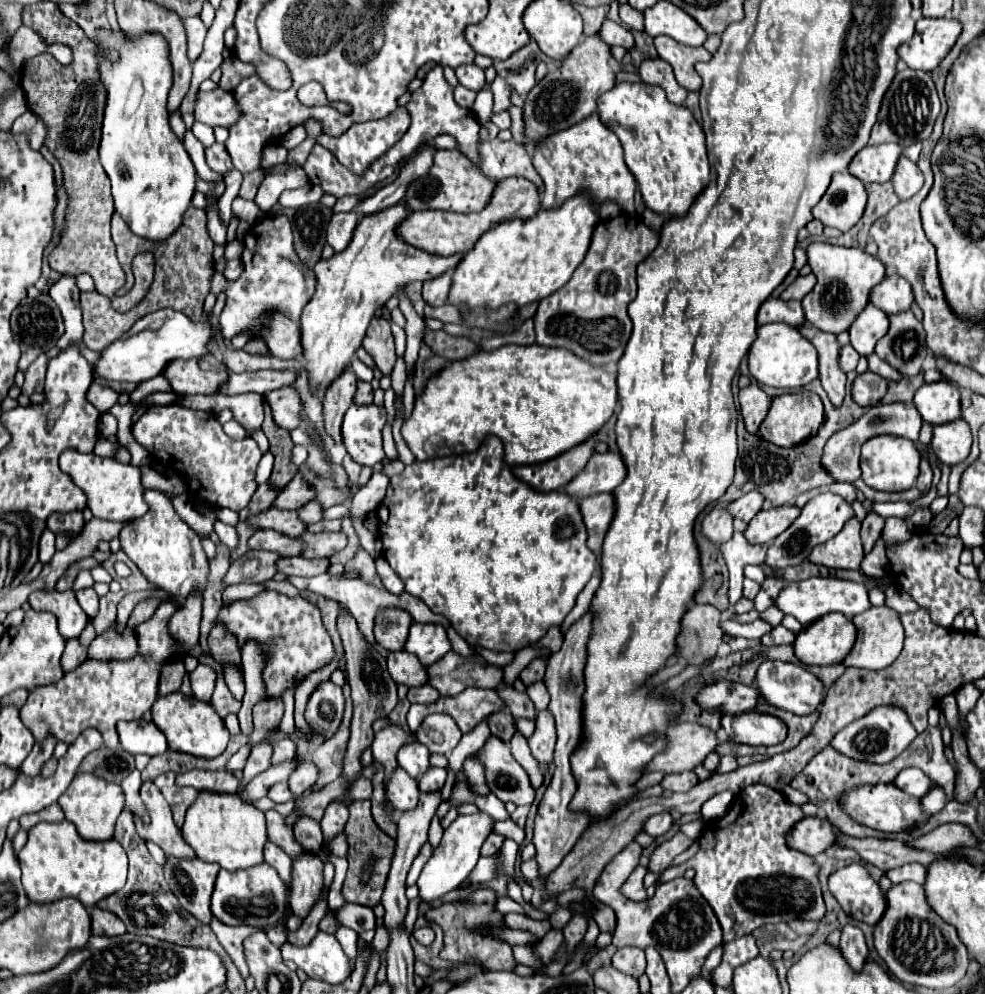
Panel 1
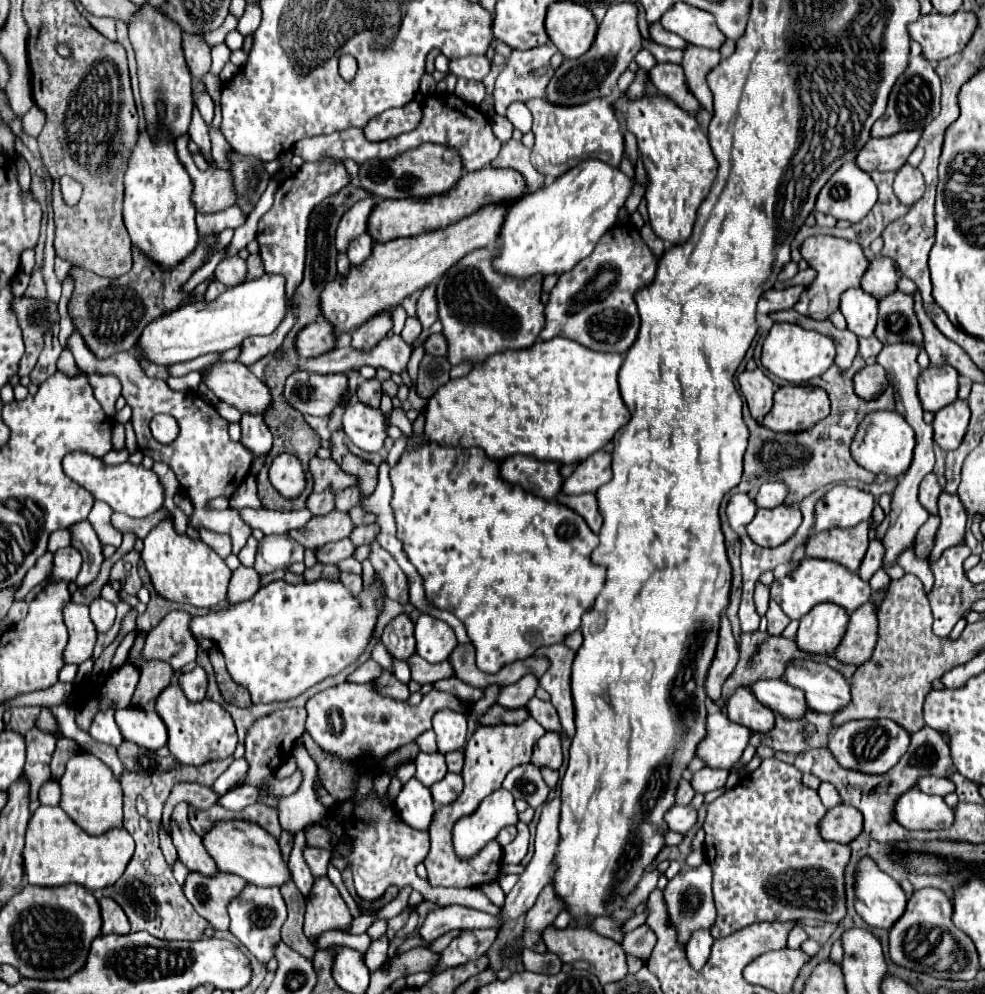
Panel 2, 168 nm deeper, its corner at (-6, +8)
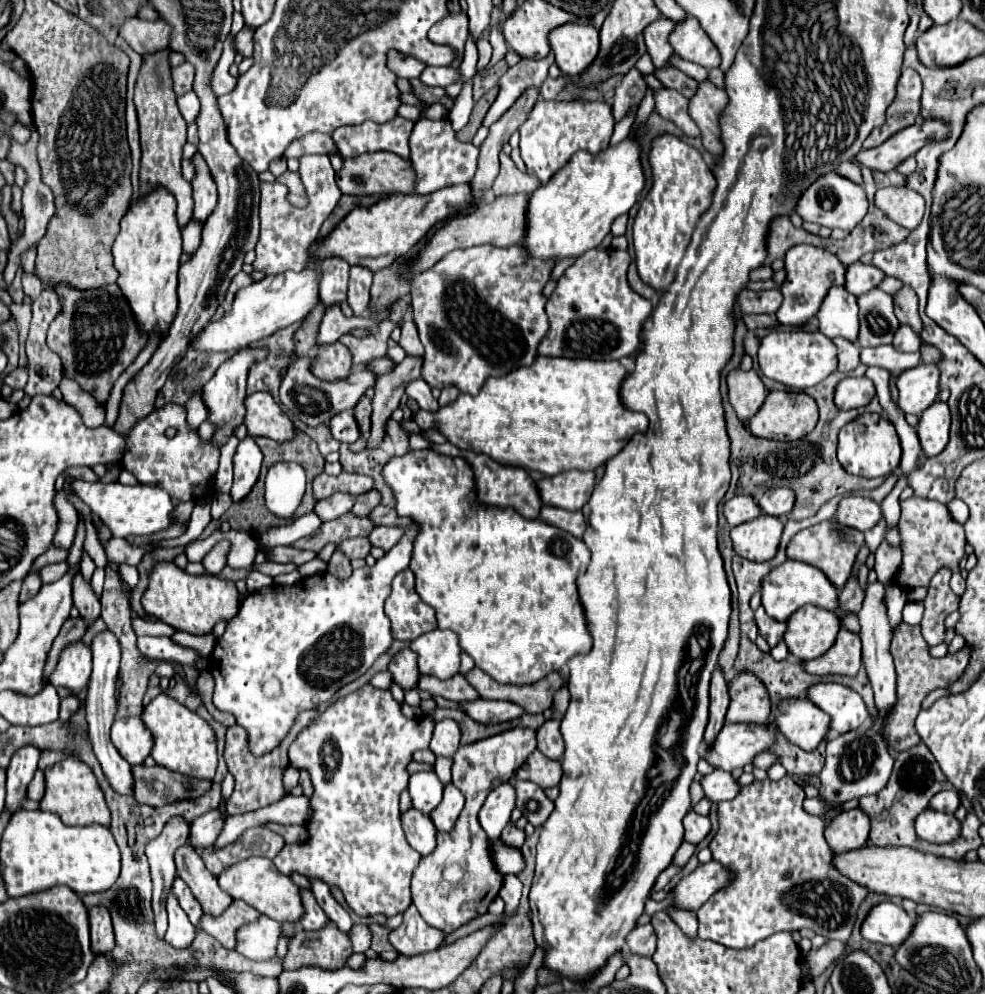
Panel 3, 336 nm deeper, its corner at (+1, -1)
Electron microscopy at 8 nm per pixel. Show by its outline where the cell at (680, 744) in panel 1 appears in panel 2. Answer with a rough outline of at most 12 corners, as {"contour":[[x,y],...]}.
{"contour":[[722,711],[706,715],[696,757],[730,769],[752,731]]}

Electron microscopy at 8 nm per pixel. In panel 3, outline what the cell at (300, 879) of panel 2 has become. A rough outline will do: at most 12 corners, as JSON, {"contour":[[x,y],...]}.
{"contour":[[301,890],[303,930],[321,930],[329,918],[309,890]]}

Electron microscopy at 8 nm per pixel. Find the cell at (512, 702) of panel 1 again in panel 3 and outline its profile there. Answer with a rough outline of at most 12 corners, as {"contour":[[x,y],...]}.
{"contour":[[547,720],[537,730],[539,750],[563,758],[559,720]]}

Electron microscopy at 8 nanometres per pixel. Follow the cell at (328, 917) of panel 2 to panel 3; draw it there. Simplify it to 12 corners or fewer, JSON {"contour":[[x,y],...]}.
{"contour":[[329,922],[297,932],[285,970],[339,970],[353,954],[347,934]]}

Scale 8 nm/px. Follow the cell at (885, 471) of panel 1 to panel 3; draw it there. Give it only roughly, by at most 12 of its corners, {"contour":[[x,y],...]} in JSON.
{"contour":[[859,414],[839,432],[849,474],[875,478],[899,466],[895,426]]}

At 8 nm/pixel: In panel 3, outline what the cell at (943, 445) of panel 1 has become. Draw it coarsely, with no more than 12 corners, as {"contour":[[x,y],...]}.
{"contour":[[941,400],[919,416],[917,436],[931,458],[949,442],[949,406]]}

